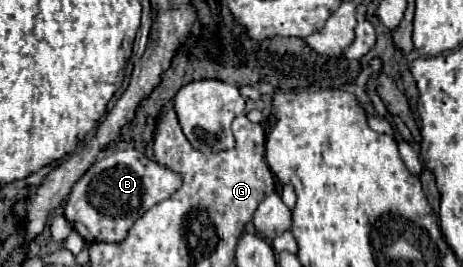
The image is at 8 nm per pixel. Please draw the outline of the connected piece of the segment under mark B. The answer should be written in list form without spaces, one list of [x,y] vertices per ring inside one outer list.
[[[136,149],[116,151],[96,161],[86,171],[86,175],[74,185],[64,205],[64,217],[90,243],[118,243],[124,241],[128,229],[138,217],[142,217],[142,213],[170,197],[180,187],[182,177],[178,173],[148,159],[144,153]]]

